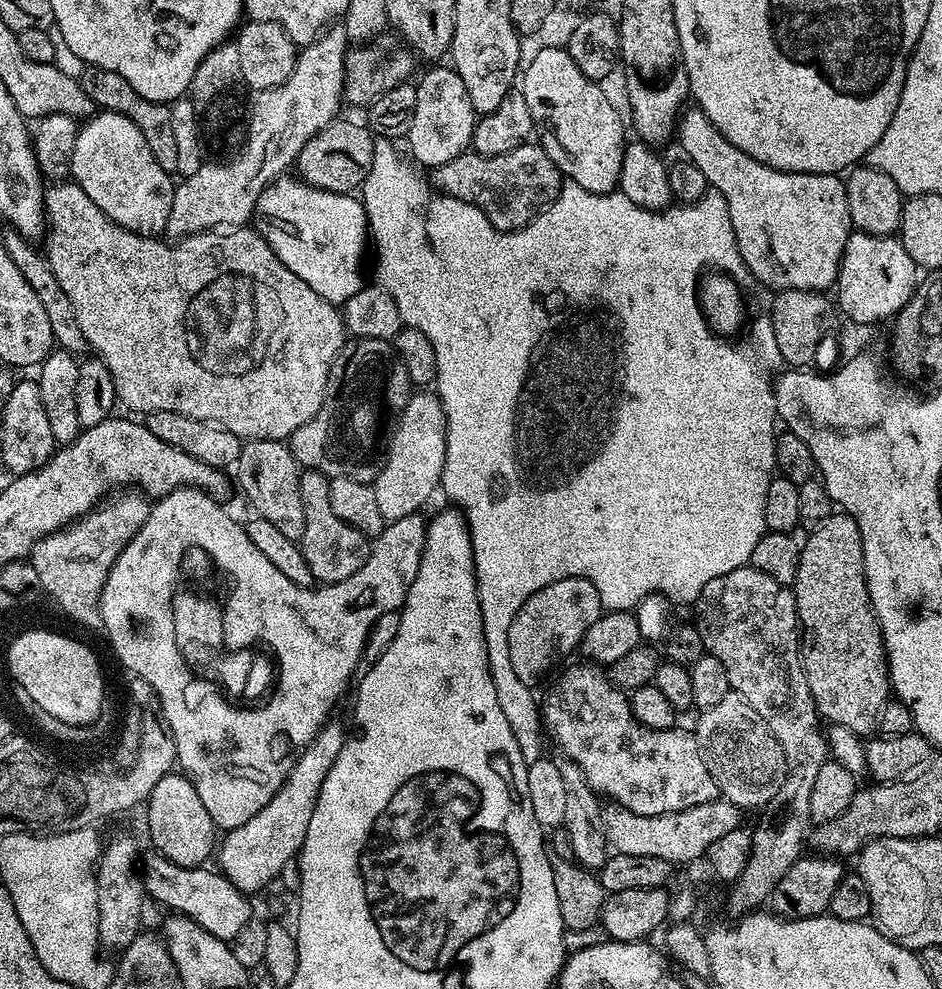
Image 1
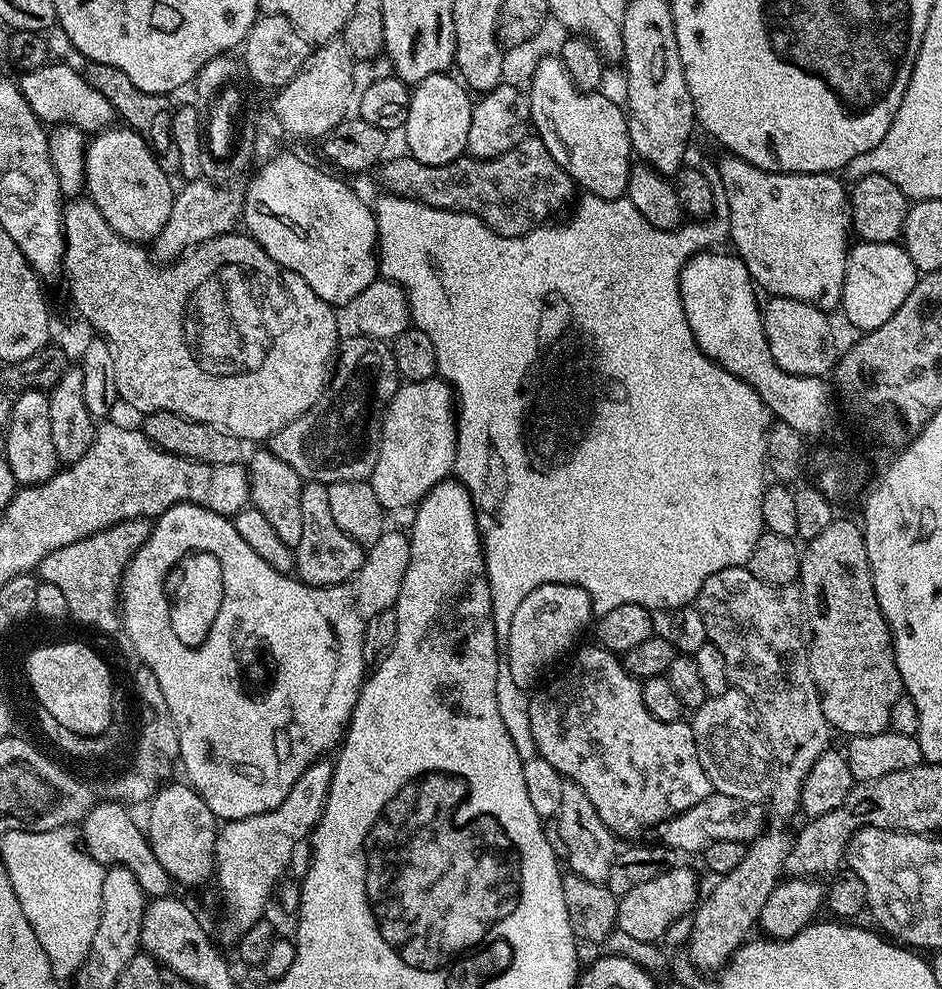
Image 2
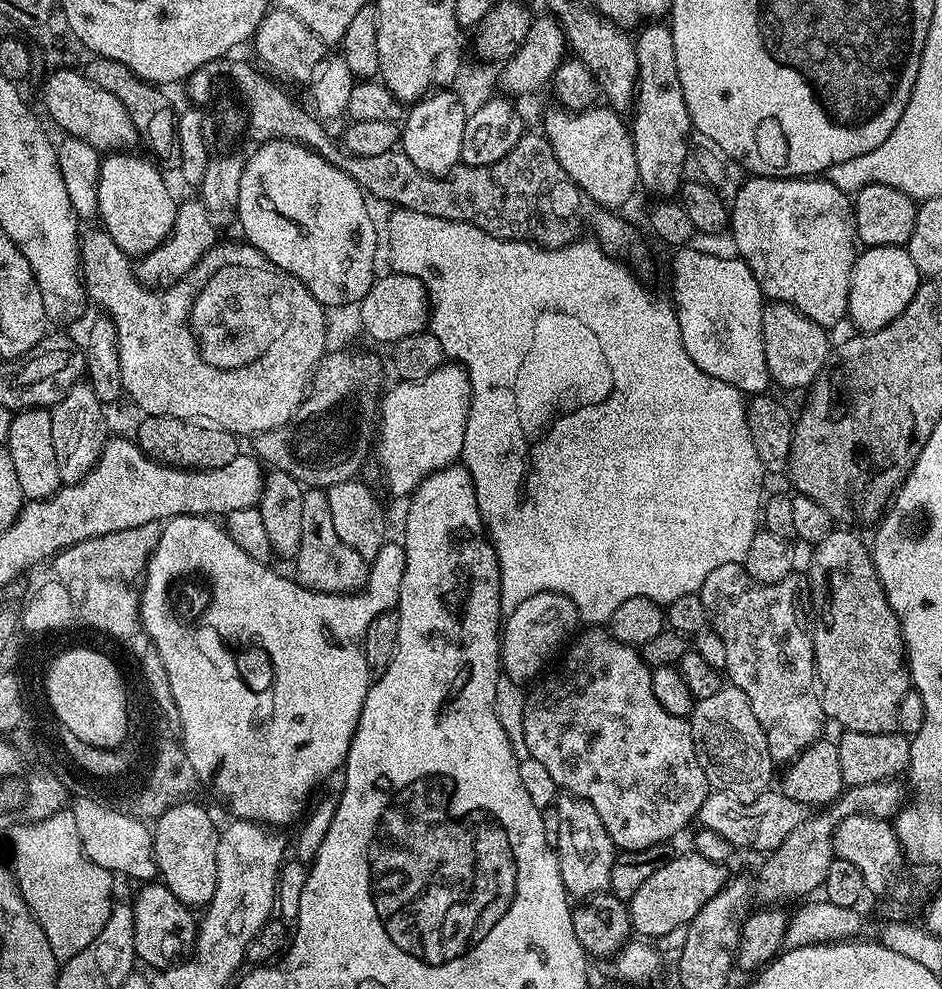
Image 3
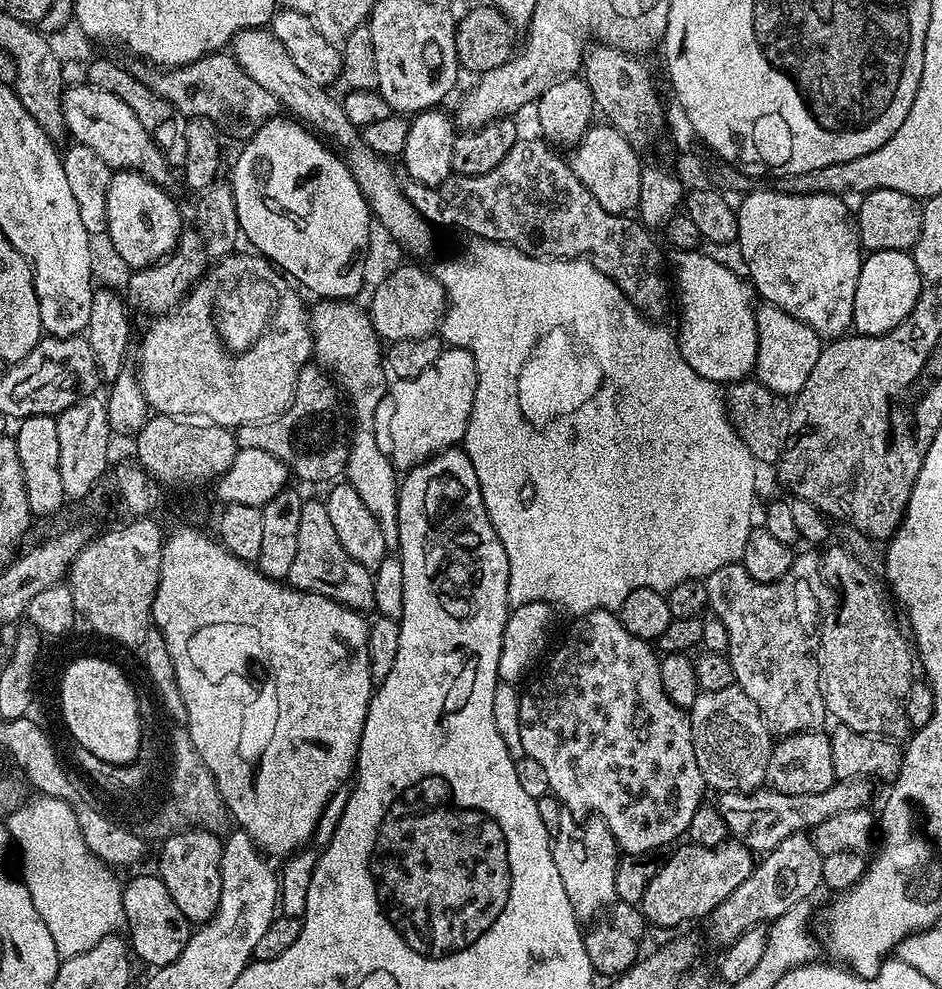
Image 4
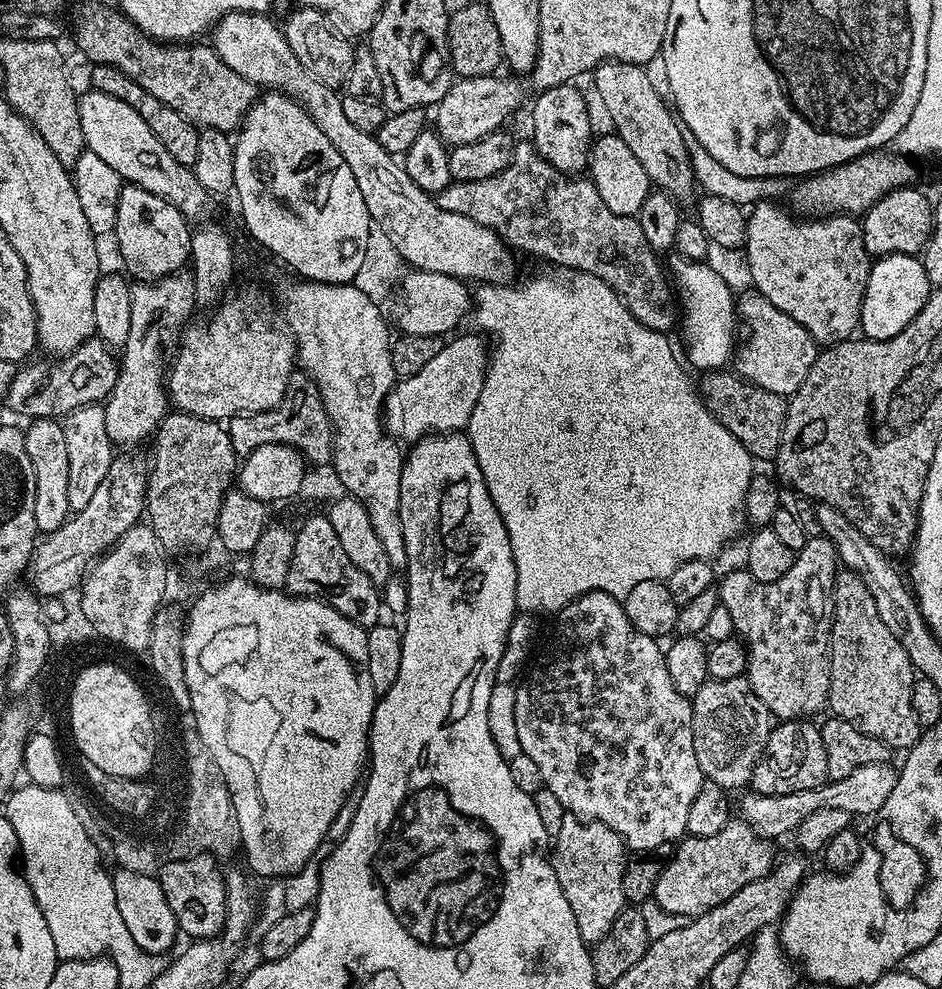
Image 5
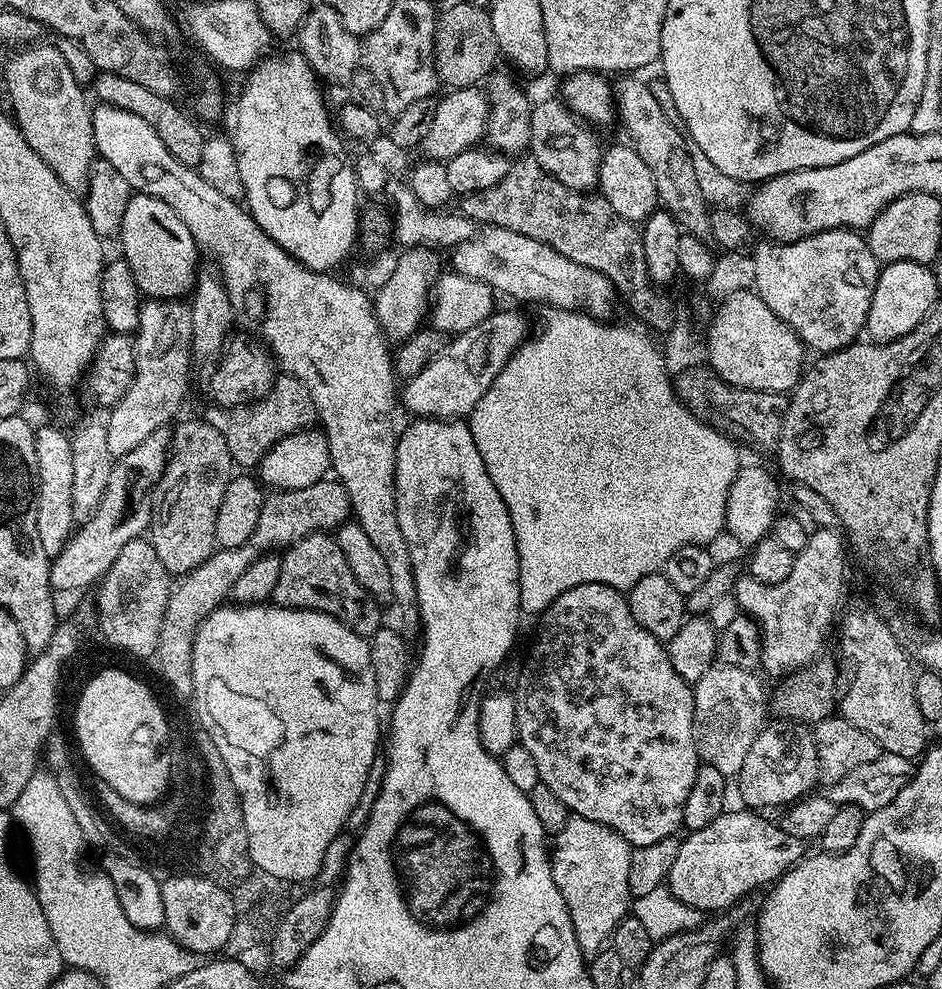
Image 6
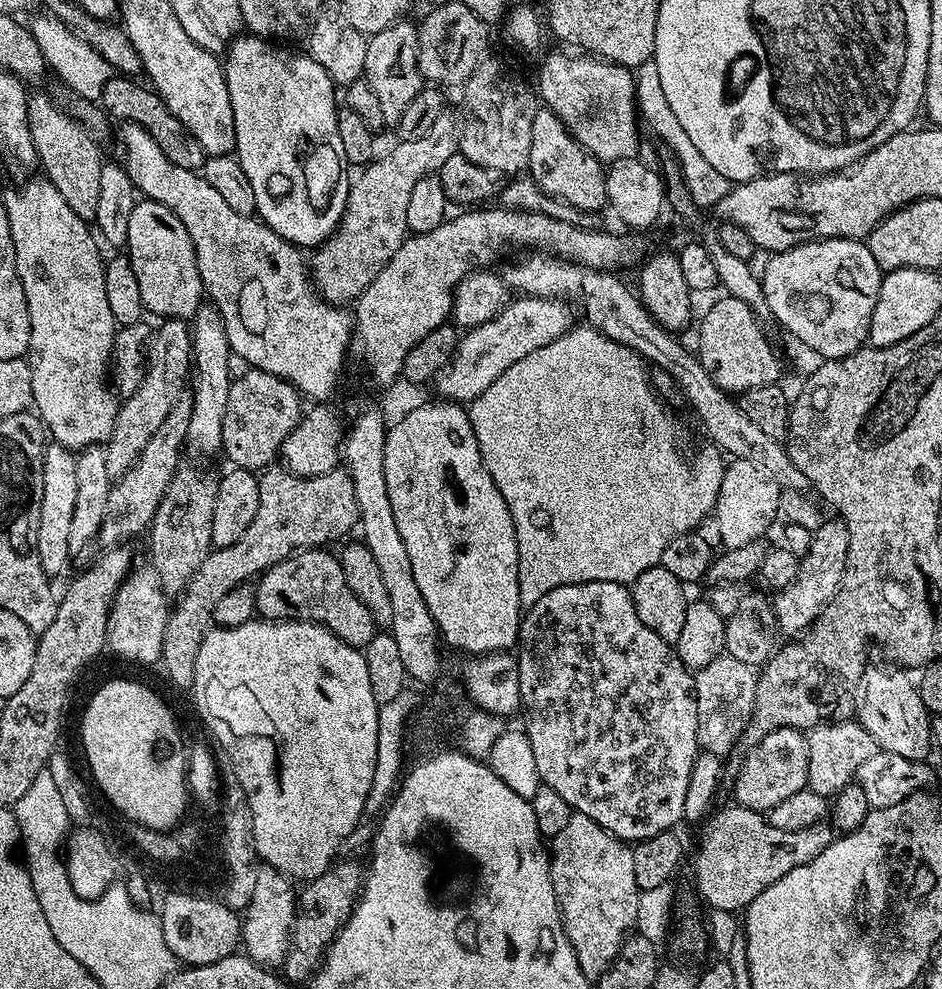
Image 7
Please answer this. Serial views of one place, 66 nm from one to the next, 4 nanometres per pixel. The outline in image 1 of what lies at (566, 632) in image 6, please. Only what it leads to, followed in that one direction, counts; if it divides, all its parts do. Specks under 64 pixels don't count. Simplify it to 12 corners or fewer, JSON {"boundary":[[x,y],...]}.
{"boundary":[[601,665],[539,701],[597,796],[643,816],[720,787],[691,731],[652,730]]}

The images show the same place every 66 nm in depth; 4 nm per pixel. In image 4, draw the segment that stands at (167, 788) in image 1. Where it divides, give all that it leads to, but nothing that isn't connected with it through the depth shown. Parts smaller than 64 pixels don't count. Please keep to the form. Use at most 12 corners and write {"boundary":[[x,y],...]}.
{"boundary":[[195,826],[159,845],[160,881],[194,926],[222,898],[221,837]]}

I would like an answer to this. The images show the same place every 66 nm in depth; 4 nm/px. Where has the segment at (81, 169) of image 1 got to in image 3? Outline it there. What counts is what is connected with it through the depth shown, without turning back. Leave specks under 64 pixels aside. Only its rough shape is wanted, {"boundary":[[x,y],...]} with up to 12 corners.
{"boundary":[[128,150],[101,159],[98,220],[139,258],[174,226],[159,167]]}

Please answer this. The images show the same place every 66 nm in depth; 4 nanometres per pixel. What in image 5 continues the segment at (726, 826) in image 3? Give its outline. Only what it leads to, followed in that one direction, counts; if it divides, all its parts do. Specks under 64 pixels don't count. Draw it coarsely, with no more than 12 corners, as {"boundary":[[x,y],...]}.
{"boundary":[[858,766],[794,794],[749,791],[739,819],[765,838],[795,833],[817,810],[875,817],[898,772]]}

